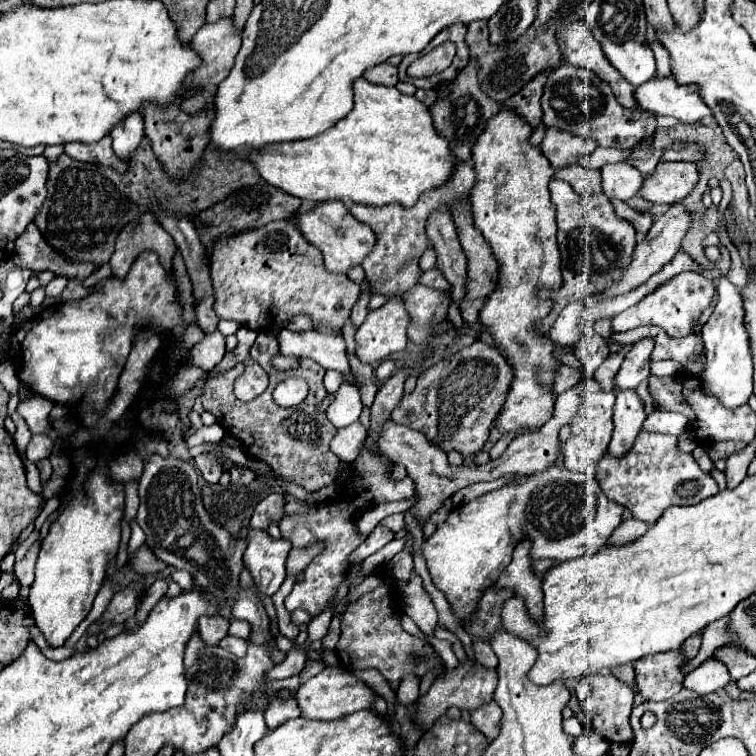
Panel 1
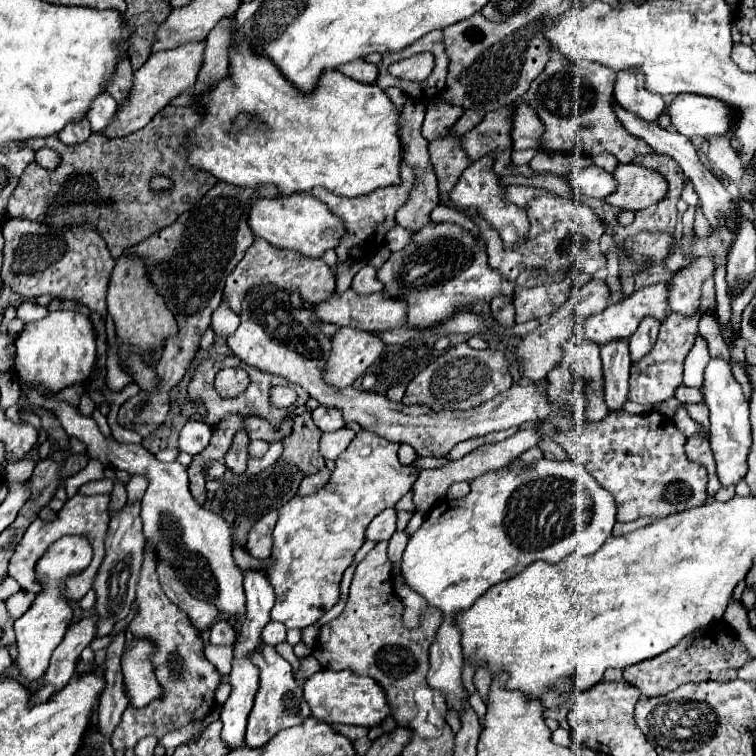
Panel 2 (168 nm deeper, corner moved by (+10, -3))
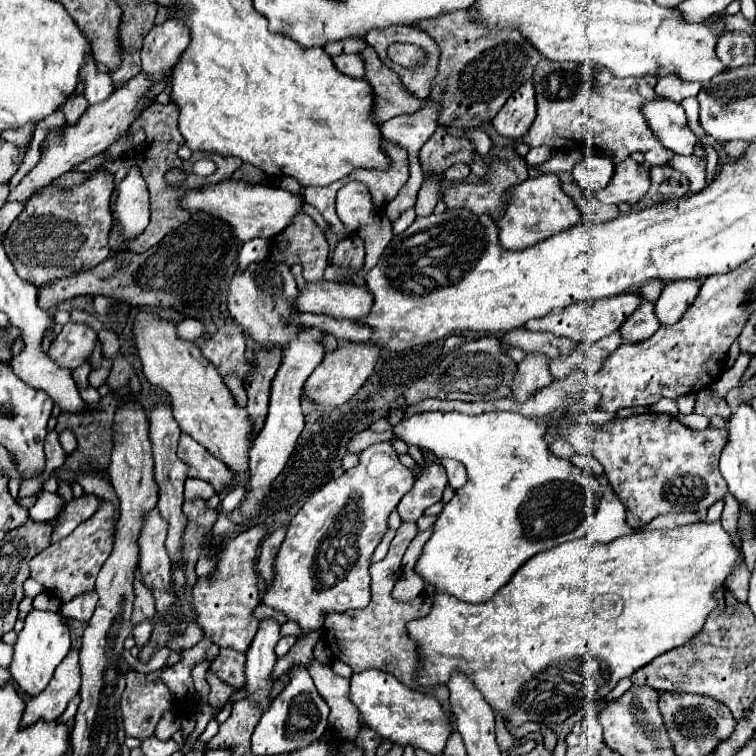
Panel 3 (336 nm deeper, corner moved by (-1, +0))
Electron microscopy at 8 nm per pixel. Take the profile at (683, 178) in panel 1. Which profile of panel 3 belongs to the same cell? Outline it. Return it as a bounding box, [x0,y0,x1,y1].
[589,159,651,203]

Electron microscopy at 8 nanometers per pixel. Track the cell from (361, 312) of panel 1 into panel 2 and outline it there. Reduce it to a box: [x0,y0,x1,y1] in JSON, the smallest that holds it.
[352,266,382,294]

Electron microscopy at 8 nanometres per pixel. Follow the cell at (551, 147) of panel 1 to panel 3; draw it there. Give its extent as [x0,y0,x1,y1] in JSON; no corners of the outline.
[493,83,535,141]

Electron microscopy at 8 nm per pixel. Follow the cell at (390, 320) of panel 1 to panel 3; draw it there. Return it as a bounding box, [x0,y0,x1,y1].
[305,343,381,407]

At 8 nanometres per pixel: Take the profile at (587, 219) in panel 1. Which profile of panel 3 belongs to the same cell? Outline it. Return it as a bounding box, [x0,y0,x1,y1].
[489,175,583,251]

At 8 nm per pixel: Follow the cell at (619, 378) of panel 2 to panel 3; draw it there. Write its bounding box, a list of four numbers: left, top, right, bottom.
[623,301,659,343]

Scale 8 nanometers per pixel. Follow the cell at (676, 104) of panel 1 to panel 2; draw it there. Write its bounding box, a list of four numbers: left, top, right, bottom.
[668,94,738,138]

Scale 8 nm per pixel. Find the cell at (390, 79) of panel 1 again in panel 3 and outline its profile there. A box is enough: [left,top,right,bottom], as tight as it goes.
[333,55,363,77]

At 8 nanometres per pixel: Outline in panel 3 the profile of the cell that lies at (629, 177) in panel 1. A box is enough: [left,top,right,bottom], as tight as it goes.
[573,157,615,191]

